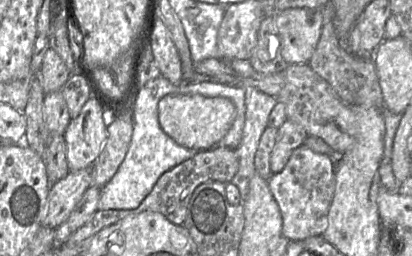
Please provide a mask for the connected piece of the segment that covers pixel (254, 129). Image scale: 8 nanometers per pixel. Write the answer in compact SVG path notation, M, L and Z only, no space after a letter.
M245 86L245 123L242 132L242 139L235 149L239 169L232 179L237 186L242 198L246 198L249 191L249 182L255 170L255 155L258 149L262 133L268 127L268 118L272 109L277 104L277 98L259 91L252 86Z

